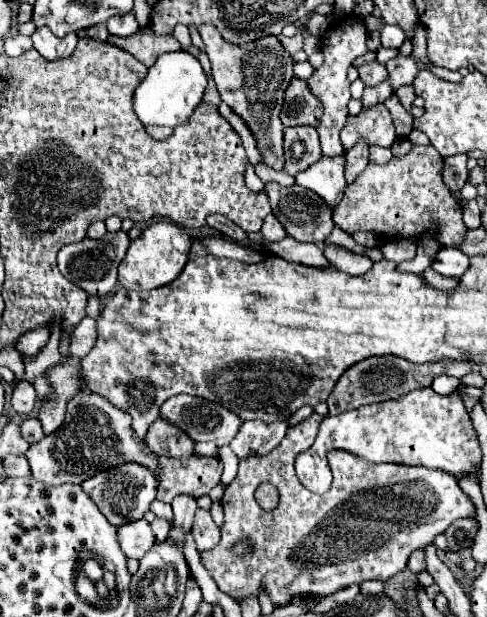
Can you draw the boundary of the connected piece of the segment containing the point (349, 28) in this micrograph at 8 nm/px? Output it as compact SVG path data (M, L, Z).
M347 17L347 19L339 19L327 29L327 33L323 35L323 45L327 43L327 47L321 47L325 61L323 65L313 73L313 77L307 81L311 93L323 103L325 111L323 111L323 119L317 127L319 131L319 139L321 139L321 149L325 157L339 157L345 153L345 149L341 147L339 141L339 131L345 125L347 119L347 103L351 99L351 81L347 79L347 69L349 65L359 57L367 53L367 29L365 23L361 19L355 17Z

